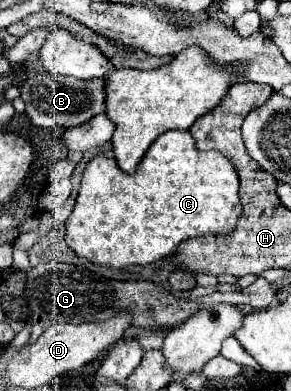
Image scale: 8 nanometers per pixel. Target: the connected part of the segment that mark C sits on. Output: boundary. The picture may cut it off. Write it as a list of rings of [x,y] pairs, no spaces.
[[[175,129],[163,133],[149,147],[135,175],[123,173],[117,167],[113,151],[109,147],[105,147],[87,163],[75,207],[65,223],[65,241],[79,257],[85,257],[101,267],[119,269],[129,265],[149,265],[153,261],[169,257],[179,243],[191,237],[231,233],[239,215],[239,179],[231,161],[219,151],[199,151],[189,131]]]

